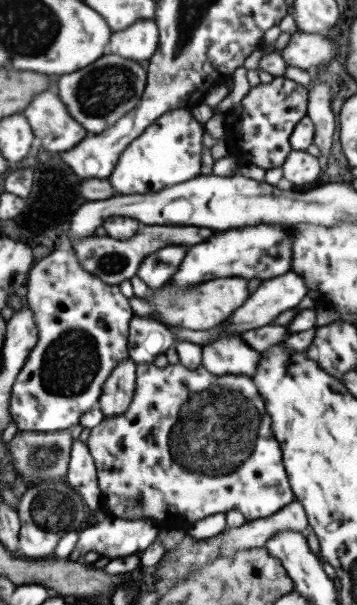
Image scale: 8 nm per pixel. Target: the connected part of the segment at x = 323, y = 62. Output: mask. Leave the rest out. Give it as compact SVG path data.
M299 30L292 34L290 43L281 53L289 66L306 71L311 68L326 67L337 54L336 43L332 43L326 33L306 33Z

